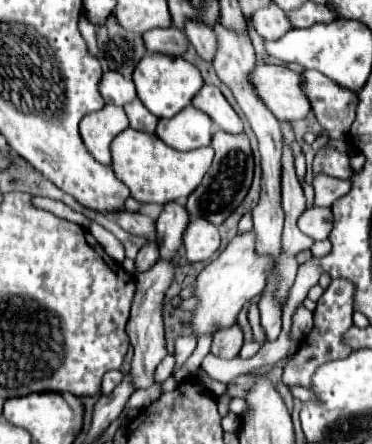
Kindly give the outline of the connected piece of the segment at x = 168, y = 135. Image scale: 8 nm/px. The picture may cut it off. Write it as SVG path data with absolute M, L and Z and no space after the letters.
M187 106L181 114L159 120L155 134L175 150L195 150L211 144L213 122L201 110Z

